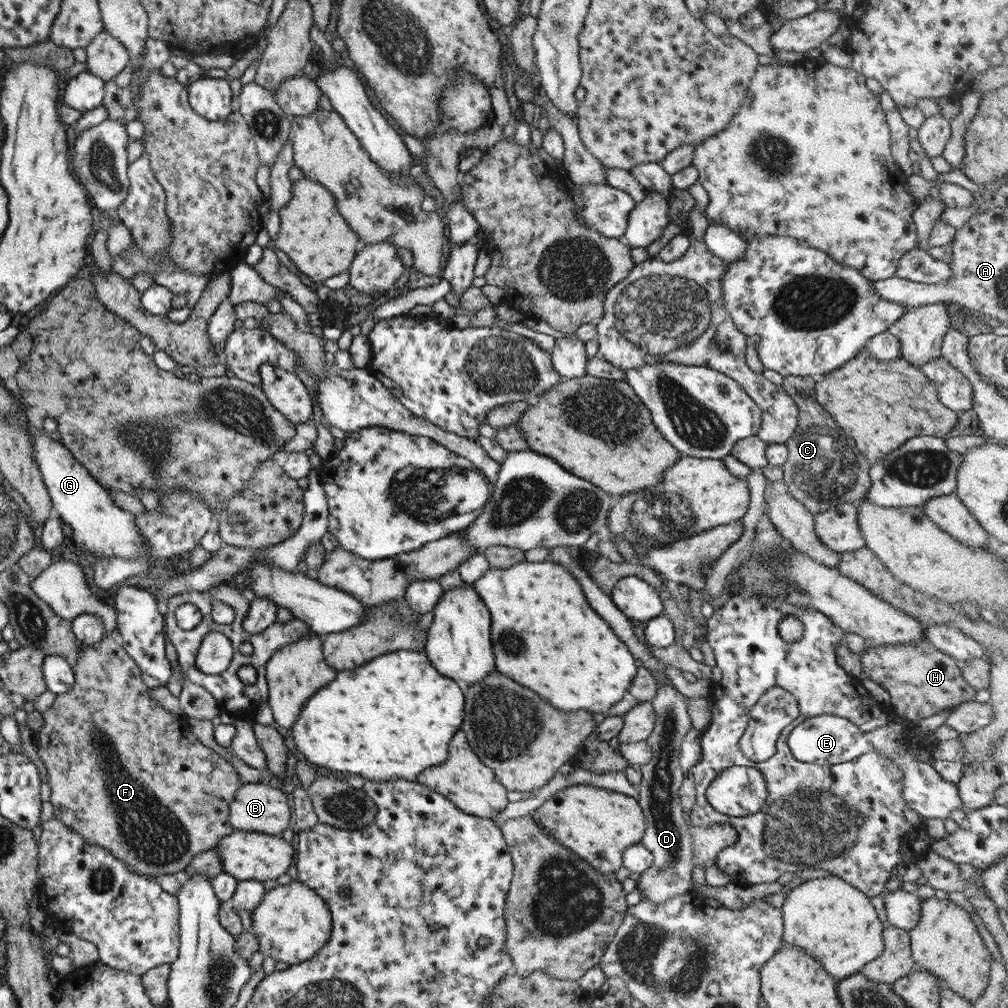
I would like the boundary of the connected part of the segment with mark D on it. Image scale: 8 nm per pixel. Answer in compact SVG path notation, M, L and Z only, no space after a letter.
M661 682L650 700L655 722L651 734L644 740L651 750L649 761L640 767L641 780L636 788L638 805L644 819L644 834L640 844L652 855L652 863L647 870L640 872L636 887L643 890L643 899L661 905L663 901L685 894L692 890L691 871L695 869L691 857L691 838L688 826L683 820L679 807L678 788L682 780L682 770L678 763L679 746L687 734L690 718L686 710L687 697L679 693L673 685Z

